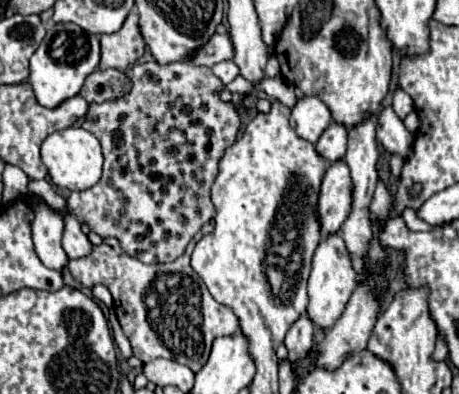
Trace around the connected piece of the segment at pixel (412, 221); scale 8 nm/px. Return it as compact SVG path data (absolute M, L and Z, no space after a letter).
M406 208L404 210L403 219L408 228L412 231L432 231L435 228L418 218L416 212L411 208Z

